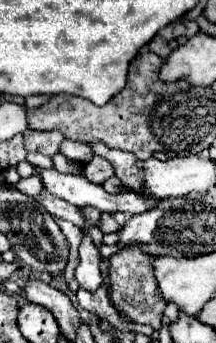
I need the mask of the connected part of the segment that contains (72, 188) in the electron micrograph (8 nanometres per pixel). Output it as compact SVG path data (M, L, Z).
M37 169L39 177L43 181L43 187L59 197L65 199L71 205L77 207L97 207L99 211L123 211L123 213L143 213L149 211L151 207L157 207L161 201L159 199L143 199L137 193L119 193L119 195L111 195L107 193L101 185L95 185L91 181L87 181L83 175L65 175L59 173L57 169Z

